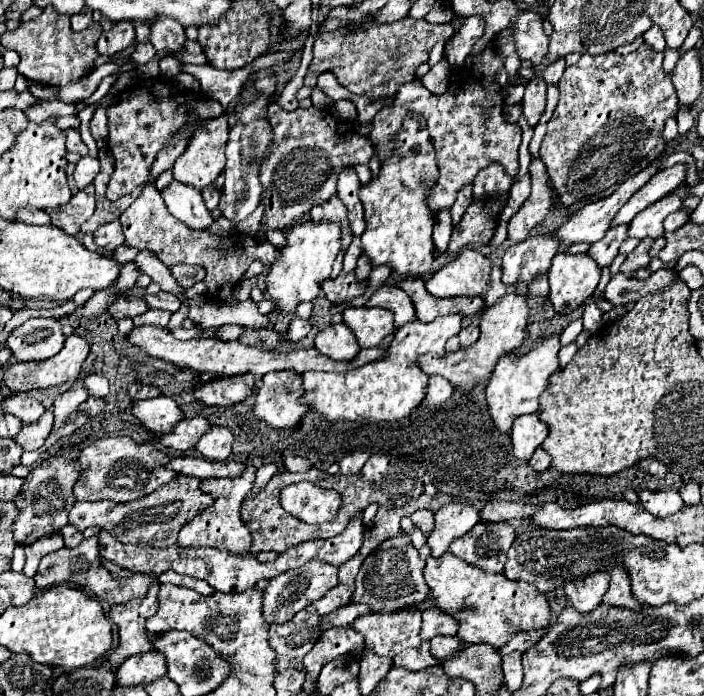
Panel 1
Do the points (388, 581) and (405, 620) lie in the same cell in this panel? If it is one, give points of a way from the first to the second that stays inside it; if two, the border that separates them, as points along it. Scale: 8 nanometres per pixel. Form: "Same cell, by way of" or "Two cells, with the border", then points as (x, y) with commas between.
Two cells, with the border (371, 612), (379, 614), (394, 614), (400, 612), (401, 610), (412, 609)

